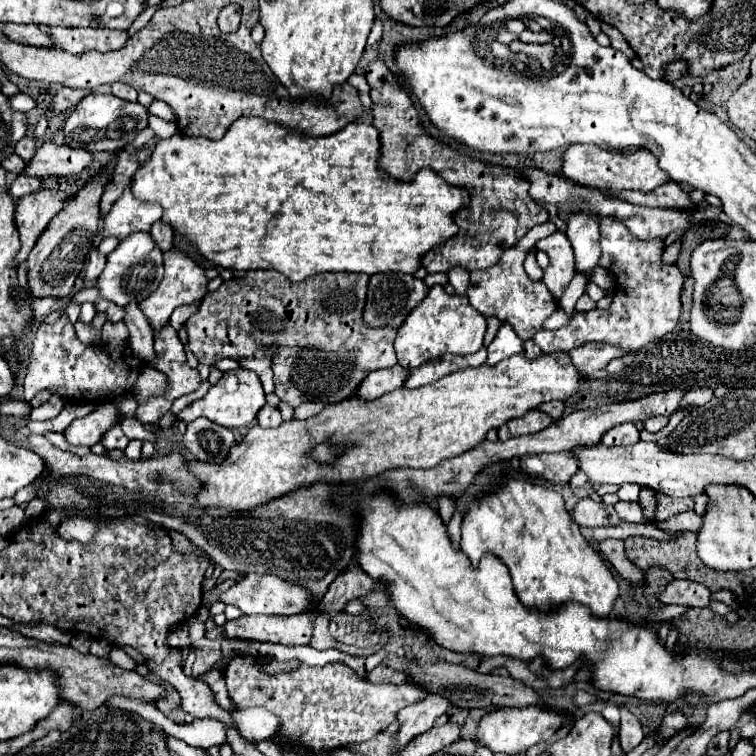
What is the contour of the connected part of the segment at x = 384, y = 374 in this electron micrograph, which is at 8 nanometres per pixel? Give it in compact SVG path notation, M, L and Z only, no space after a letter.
M395 365L389 367L387 371L371 371L371 375L367 375L367 379L363 379L363 383L355 389L353 397L371 401L377 399L389 391L395 391L399 387L403 387L405 379L407 379L407 367Z

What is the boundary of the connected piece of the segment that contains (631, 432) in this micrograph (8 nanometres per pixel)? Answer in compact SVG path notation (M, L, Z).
M621 423L619 427L613 427L607 431L607 435L601 437L603 445L633 445L639 441L639 431L633 423Z

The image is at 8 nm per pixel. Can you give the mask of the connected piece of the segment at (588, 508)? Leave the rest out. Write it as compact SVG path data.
M581 499L573 507L571 517L581 527L609 527L609 525L619 525L621 523L619 515L615 513L615 509L611 505L595 503L591 499Z

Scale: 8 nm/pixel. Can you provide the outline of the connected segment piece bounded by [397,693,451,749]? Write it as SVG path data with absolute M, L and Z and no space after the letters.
M427 693L425 699L403 707L397 715L399 719L399 731L397 731L397 739L399 739L399 747L403 747L407 741L411 741L415 735L425 733L433 727L433 721L443 715L449 709L451 701L439 693Z

